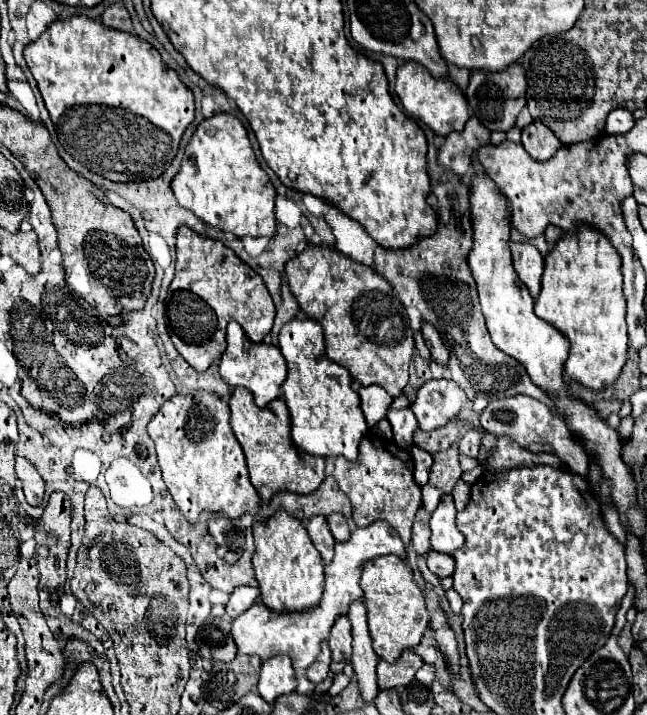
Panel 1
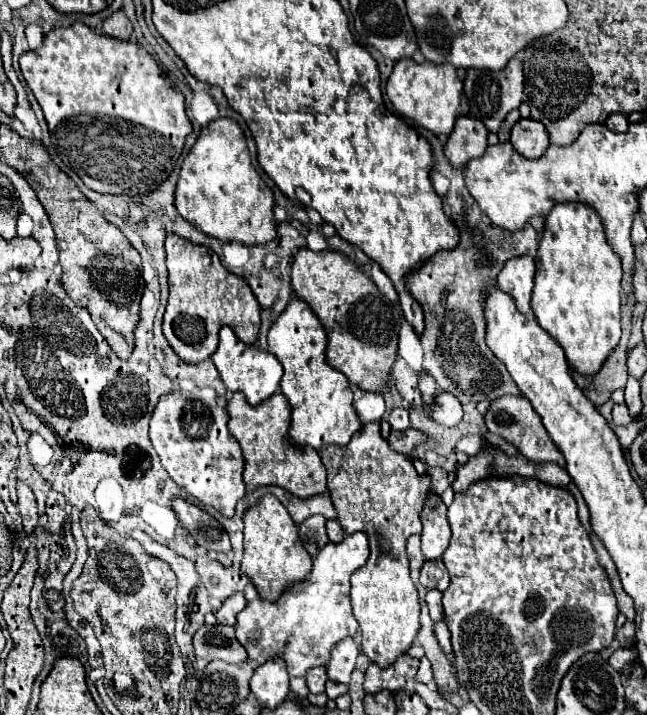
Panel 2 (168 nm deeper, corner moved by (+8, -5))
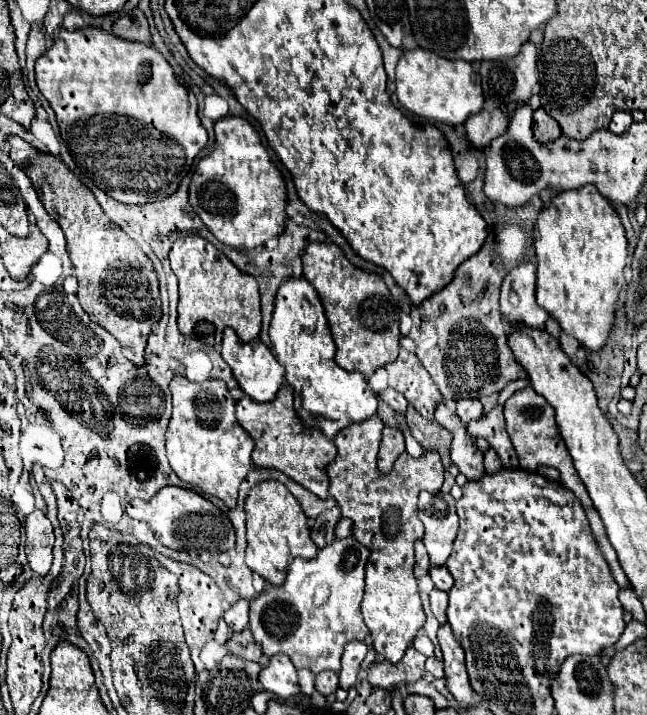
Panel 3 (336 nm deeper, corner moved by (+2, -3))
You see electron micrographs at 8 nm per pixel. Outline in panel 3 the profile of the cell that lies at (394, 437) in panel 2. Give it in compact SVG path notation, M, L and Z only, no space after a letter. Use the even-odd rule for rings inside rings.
M385 427L383 429L383 441L381 441L381 449L379 449L379 469L381 473L389 473L393 467L395 457L399 457L405 451L405 437L399 429L391 429Z

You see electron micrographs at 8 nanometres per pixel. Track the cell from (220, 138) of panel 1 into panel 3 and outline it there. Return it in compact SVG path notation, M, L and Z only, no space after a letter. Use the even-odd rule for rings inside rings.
M223 117L215 123L215 147L213 151L203 157L191 177L189 185L189 203L195 209L195 213L201 217L201 221L211 229L211 233L229 247L245 247L255 249L269 241L271 237L277 237L285 229L285 183L281 171L273 165L267 149L263 147L259 133L255 127L243 119L243 117Z

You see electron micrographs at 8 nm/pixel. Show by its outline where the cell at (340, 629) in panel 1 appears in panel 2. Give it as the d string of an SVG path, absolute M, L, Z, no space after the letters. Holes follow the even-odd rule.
M347 637L343 641L339 641L333 649L331 649L331 663L327 665L327 673L329 679L333 683L349 683L349 677L355 669L355 661L359 655L359 645L353 641L353 637Z

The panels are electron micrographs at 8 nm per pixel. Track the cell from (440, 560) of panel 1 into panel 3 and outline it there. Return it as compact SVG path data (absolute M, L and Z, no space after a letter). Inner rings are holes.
M431 567L429 575L431 575L431 579L433 579L433 583L435 583L437 589L449 591L453 587L453 577L451 577L451 573L449 573L447 567Z

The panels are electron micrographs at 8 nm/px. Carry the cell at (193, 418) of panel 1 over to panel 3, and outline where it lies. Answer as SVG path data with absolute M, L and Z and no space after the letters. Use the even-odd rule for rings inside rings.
M173 377L173 415L167 425L167 459L185 483L195 491L219 497L227 507L235 507L237 491L251 467L253 439L241 429L235 419L235 401L229 389L219 379L191 383L185 377Z

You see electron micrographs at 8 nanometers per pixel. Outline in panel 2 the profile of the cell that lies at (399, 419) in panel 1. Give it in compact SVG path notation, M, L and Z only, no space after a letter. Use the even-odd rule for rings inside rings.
M403 407L393 409L391 415L389 415L389 425L391 425L391 429L395 429L395 431L405 431L405 429L409 429L409 413L407 413L407 409L403 409Z

